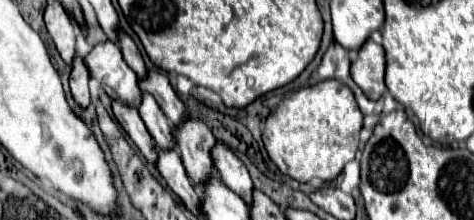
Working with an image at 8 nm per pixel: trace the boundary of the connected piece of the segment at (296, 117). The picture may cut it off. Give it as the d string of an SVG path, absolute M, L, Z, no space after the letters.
M322 81L304 87L284 99L262 127L262 141L272 163L288 177L308 183L310 179L332 181L354 159L360 143L362 113L352 91L340 81Z

